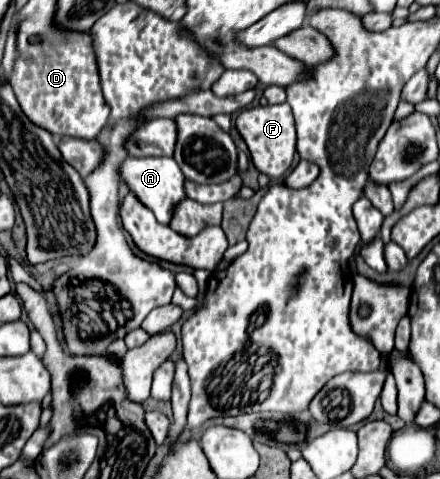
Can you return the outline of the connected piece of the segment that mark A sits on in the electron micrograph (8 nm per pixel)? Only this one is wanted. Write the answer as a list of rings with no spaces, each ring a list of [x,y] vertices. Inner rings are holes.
[[[126,157],[120,165],[120,179],[138,197],[138,201],[144,203],[164,225],[170,223],[178,201],[186,197],[184,175],[172,157]]]

